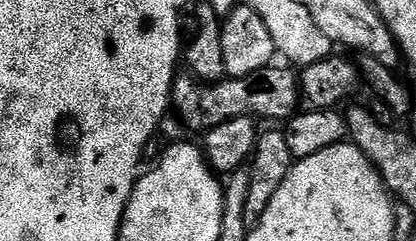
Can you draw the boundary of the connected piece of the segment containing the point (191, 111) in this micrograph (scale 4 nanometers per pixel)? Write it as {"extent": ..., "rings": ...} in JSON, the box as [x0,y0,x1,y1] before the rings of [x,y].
{"extent":[171,64,297,132],"rings":[[[272,64],[251,73],[249,77],[226,78],[210,84],[191,76],[176,77],[175,84],[171,88],[171,106],[174,113],[175,110],[179,113],[180,120],[189,129],[199,130],[198,132],[217,128],[217,124],[225,124],[225,120],[236,119],[237,116],[286,119],[290,115],[289,102],[297,98],[295,90],[297,84],[291,71],[277,67],[278,65]]]}

